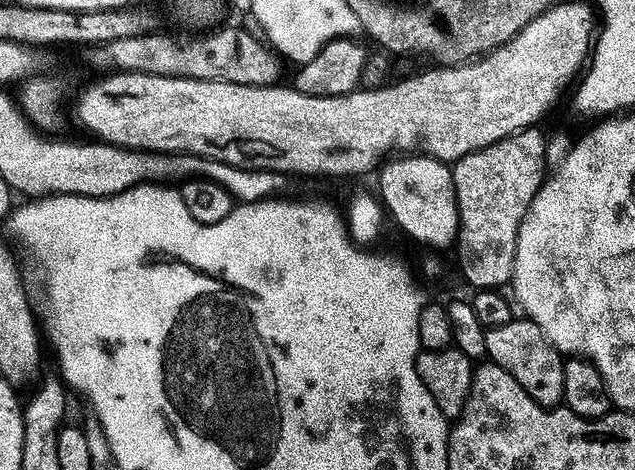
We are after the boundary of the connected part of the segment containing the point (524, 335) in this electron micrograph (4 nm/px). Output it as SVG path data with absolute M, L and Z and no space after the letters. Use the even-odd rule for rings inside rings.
M516 318L502 328L487 331L486 353L491 361L505 368L542 407L554 410L563 405L565 359L534 322L527 318Z

